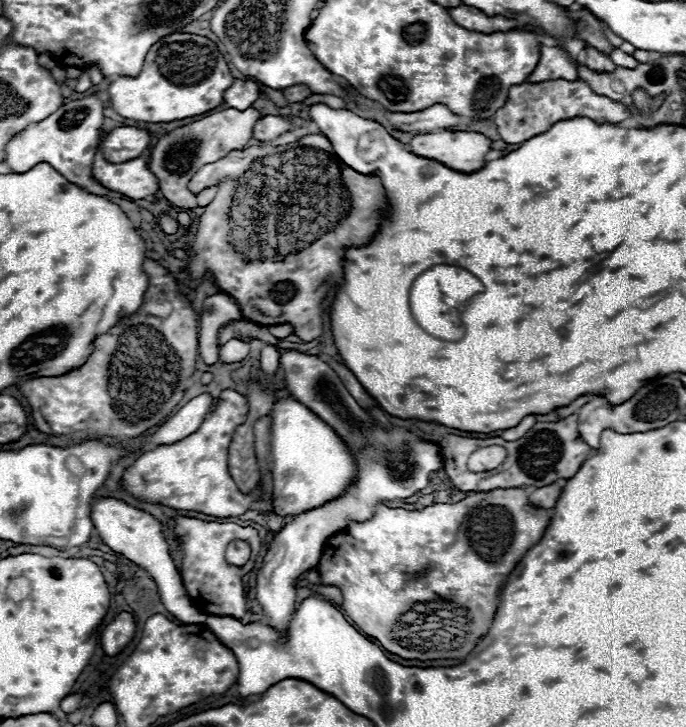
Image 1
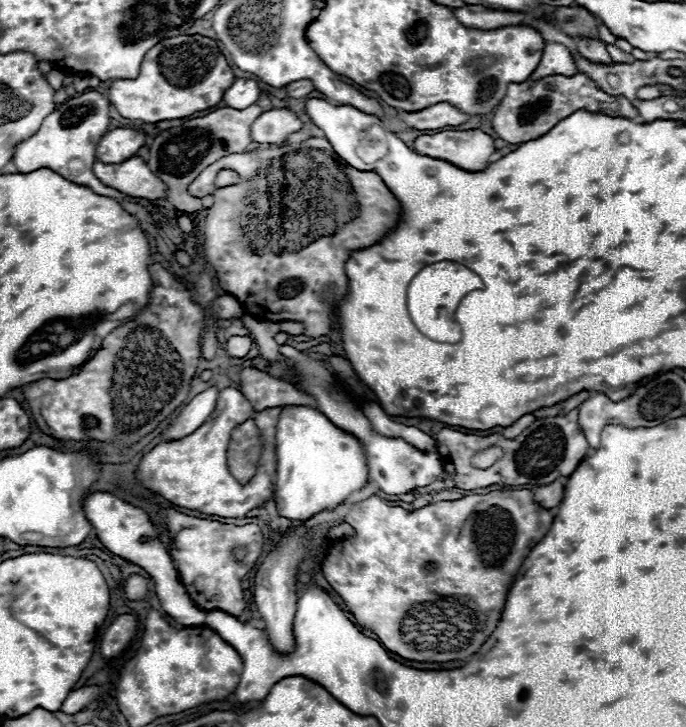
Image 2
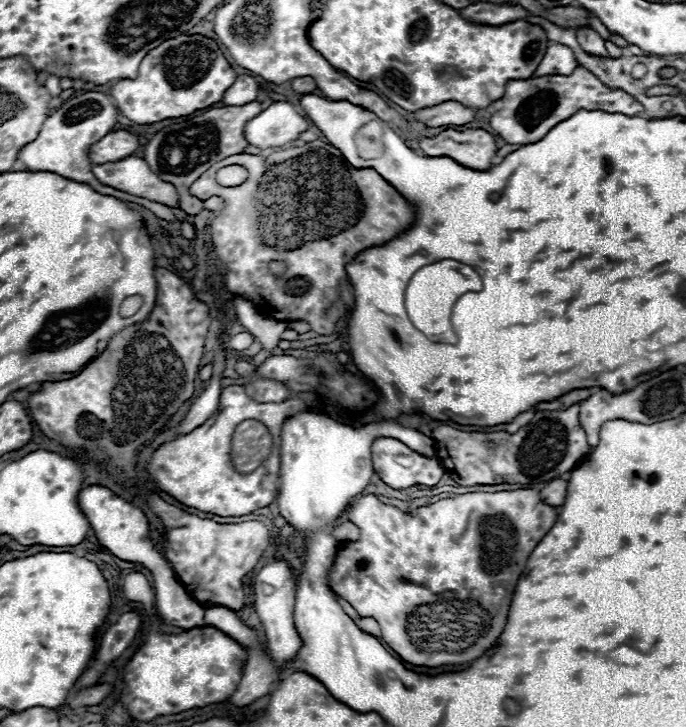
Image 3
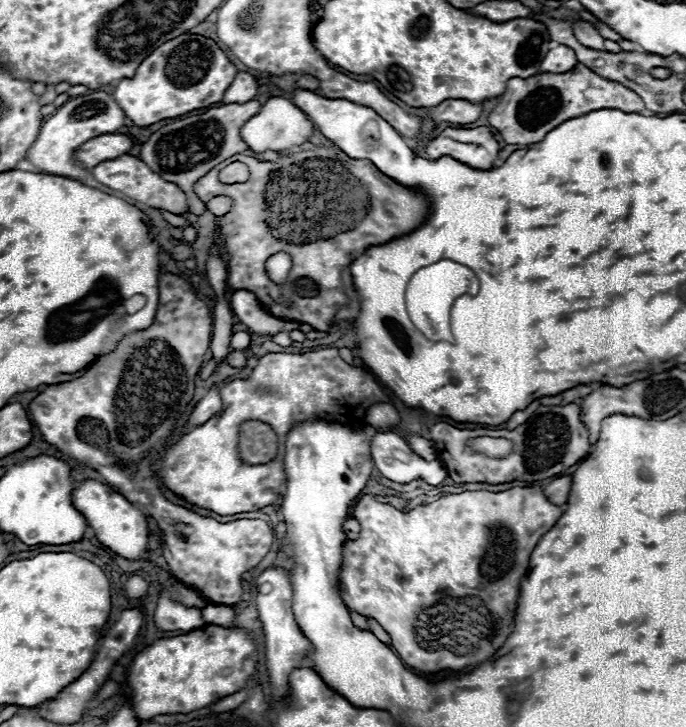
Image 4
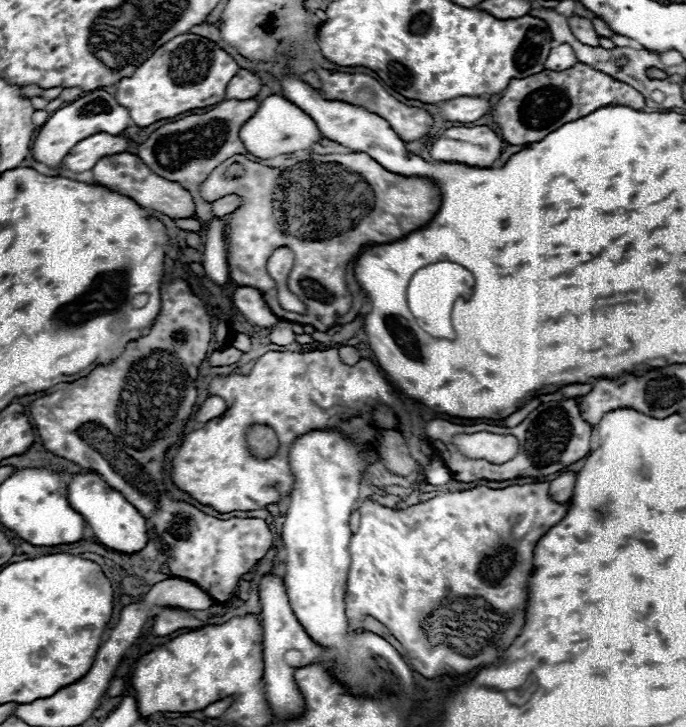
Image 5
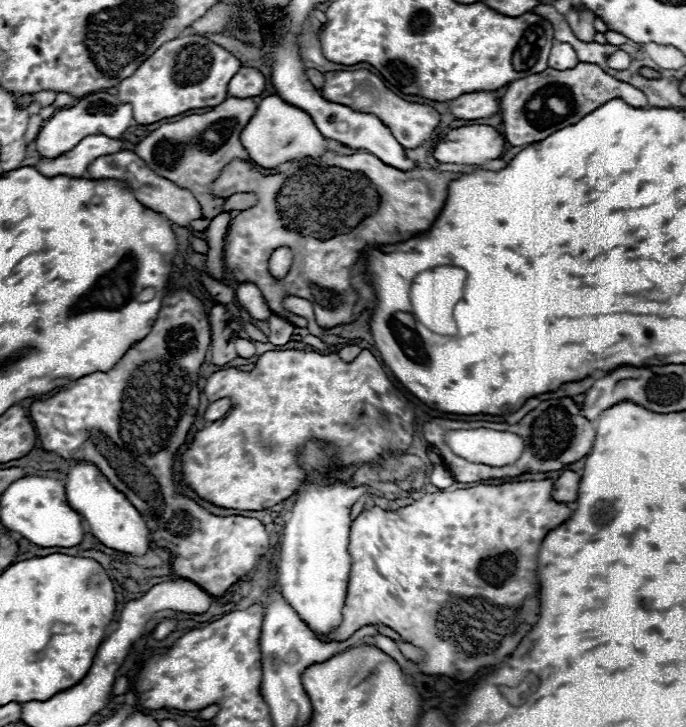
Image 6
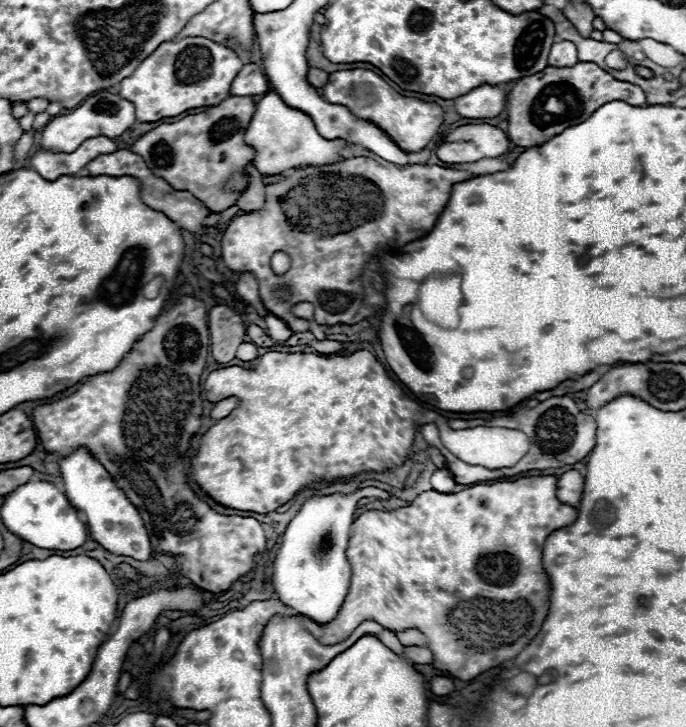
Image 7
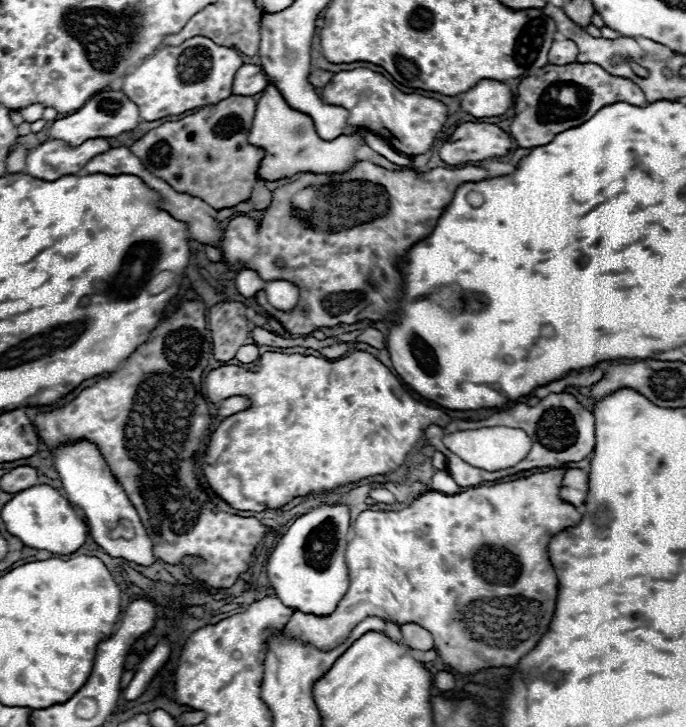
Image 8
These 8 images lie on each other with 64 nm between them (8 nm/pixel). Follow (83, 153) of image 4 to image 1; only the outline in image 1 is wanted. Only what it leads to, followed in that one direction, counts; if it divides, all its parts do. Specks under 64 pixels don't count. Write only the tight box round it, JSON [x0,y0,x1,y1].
[102,126,150,162]

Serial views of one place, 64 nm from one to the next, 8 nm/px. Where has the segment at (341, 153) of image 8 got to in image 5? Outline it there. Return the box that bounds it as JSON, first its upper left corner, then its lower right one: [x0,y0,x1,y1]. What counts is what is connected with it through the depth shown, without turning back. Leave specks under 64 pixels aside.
[240,94,320,158]

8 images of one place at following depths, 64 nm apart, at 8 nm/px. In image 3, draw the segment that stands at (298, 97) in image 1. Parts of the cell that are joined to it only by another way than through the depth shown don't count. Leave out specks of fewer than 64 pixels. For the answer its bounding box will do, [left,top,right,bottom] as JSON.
[292,76,316,94]

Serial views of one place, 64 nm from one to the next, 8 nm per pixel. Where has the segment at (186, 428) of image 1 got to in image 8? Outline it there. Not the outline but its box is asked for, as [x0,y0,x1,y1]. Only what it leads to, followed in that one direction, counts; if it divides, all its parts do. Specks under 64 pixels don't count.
[216,396,248,418]

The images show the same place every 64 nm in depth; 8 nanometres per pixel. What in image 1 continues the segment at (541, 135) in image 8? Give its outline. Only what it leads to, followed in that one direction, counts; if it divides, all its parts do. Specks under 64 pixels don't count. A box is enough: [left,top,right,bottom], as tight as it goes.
[494,80,630,144]

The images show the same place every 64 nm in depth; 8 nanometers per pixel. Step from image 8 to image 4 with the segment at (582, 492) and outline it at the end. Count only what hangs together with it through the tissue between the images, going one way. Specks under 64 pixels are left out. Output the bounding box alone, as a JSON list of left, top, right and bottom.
[544,476,572,506]

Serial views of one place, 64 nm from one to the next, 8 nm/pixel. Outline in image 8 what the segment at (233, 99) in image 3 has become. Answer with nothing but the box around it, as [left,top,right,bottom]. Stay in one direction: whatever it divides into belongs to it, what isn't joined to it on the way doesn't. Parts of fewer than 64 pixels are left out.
[232,64,268,96]

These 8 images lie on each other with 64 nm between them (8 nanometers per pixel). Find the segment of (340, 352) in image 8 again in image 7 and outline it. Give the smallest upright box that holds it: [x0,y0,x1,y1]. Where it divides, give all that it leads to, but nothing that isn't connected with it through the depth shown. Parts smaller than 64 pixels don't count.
[310,340,344,354]

